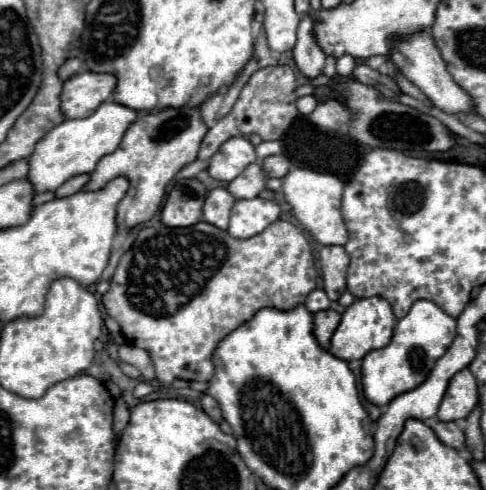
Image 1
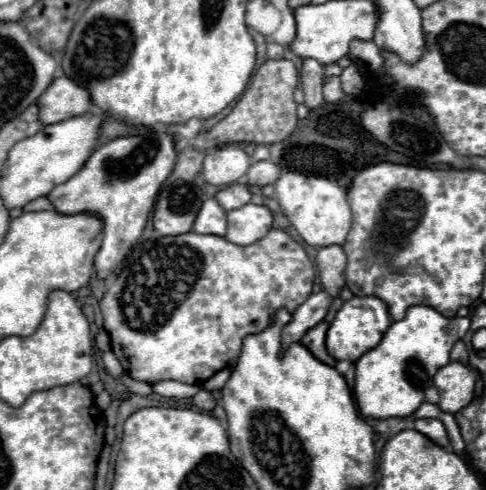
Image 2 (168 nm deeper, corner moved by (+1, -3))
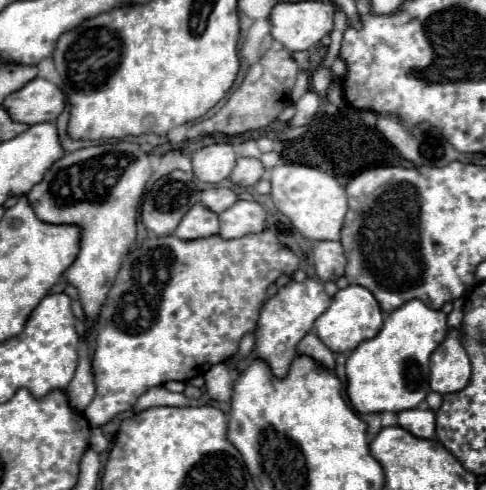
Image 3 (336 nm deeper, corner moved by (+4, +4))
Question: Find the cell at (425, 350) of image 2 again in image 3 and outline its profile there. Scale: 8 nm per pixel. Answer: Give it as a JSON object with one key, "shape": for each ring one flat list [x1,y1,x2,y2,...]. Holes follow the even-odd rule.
{"shape":[[408,301,384,319,382,331,368,341,362,341,346,361,348,397,357,413,400,413,416,409,430,393,430,355,448,335,448,315,428,309,422,301]]}

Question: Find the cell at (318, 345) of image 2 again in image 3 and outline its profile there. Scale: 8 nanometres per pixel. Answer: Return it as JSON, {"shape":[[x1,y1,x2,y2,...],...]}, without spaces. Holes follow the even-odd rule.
{"shape":[[314,331,306,333,306,337,298,343,298,353,316,359,326,369,334,369,334,353,318,339,318,335]]}

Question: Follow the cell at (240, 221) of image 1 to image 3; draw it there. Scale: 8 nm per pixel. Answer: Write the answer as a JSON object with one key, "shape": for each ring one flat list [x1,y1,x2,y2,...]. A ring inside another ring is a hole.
{"shape":[[236,201,220,215,220,235,224,239,238,239,244,235,260,233,266,227,266,211,258,201]]}

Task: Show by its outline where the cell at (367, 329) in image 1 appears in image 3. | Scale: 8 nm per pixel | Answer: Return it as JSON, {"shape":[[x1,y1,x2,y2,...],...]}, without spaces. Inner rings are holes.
{"shape":[[348,285,346,289,340,289,334,295,332,305,316,319,314,331,320,337,320,341,334,353,350,353,362,341,376,337,378,331,382,329,382,321,384,321,384,315,374,295,366,287]]}

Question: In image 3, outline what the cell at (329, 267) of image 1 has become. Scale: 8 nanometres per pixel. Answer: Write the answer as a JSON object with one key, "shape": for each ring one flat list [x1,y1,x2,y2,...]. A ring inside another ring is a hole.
{"shape":[[316,241,314,243,314,267,318,277,326,281,336,281,344,275,346,257,340,241]]}

